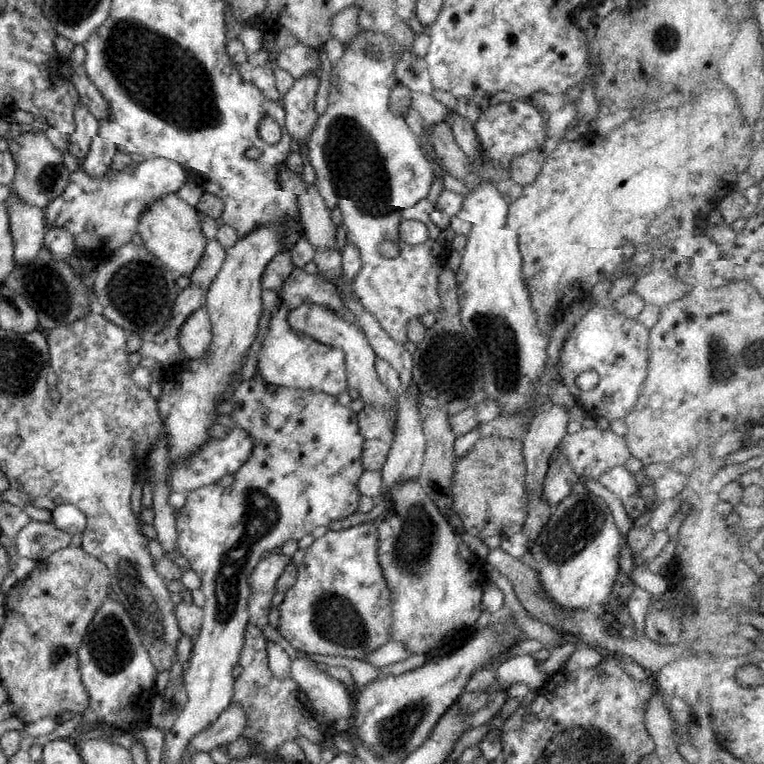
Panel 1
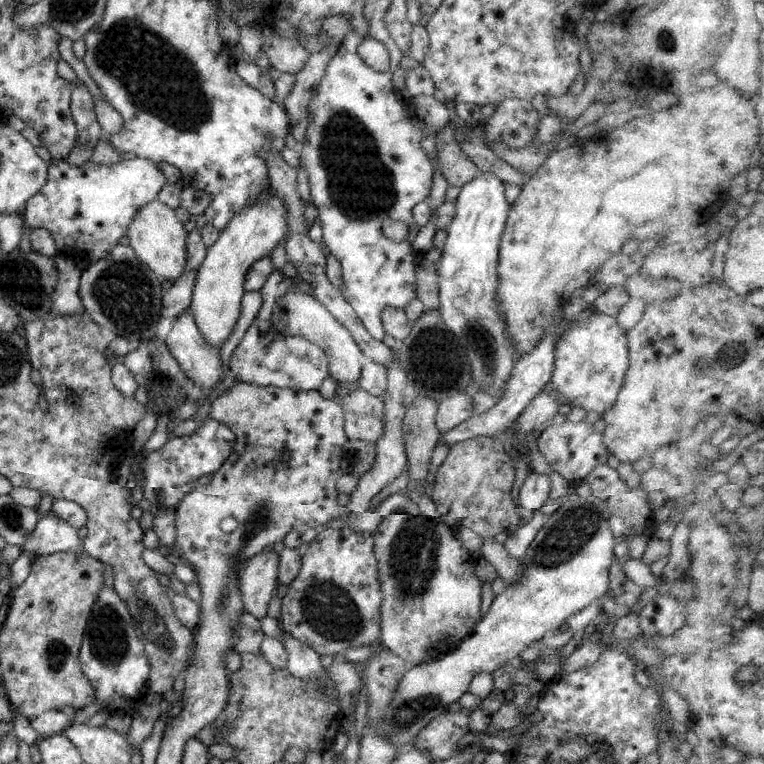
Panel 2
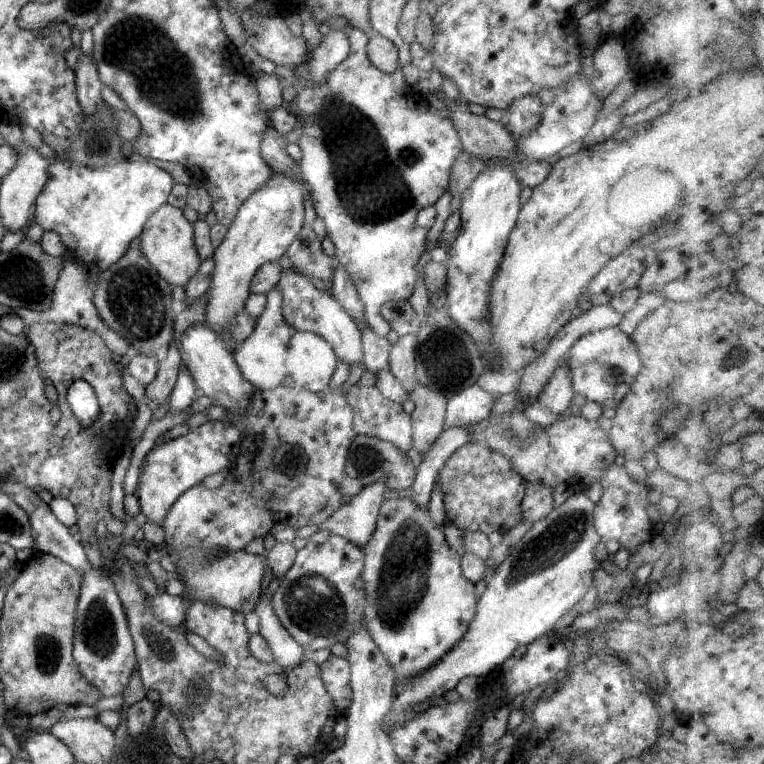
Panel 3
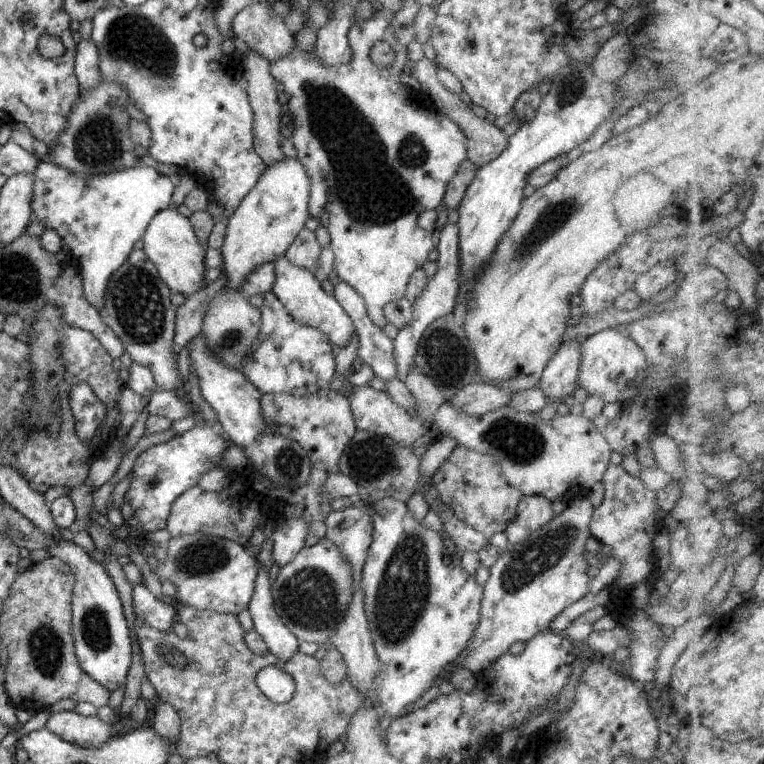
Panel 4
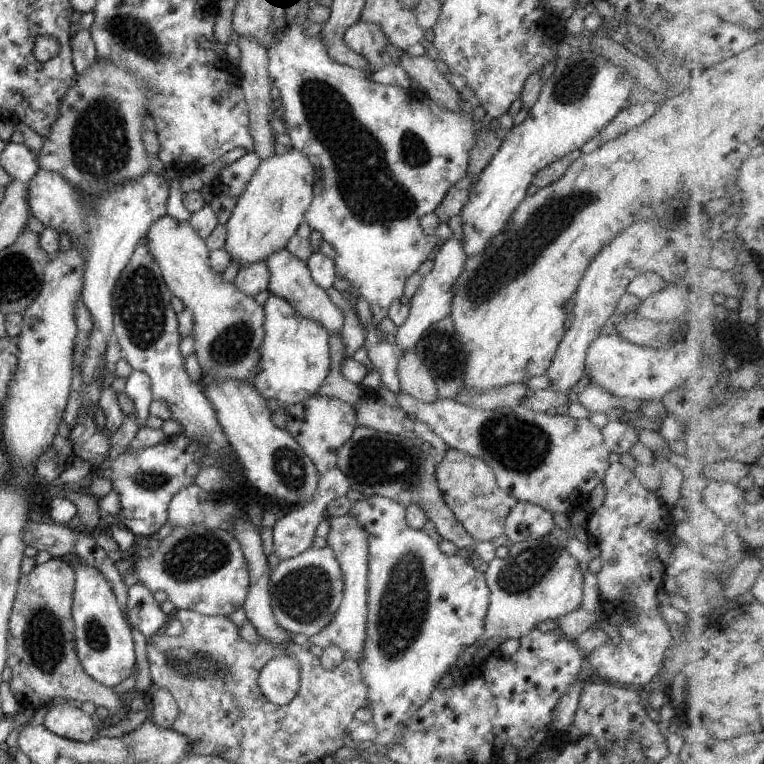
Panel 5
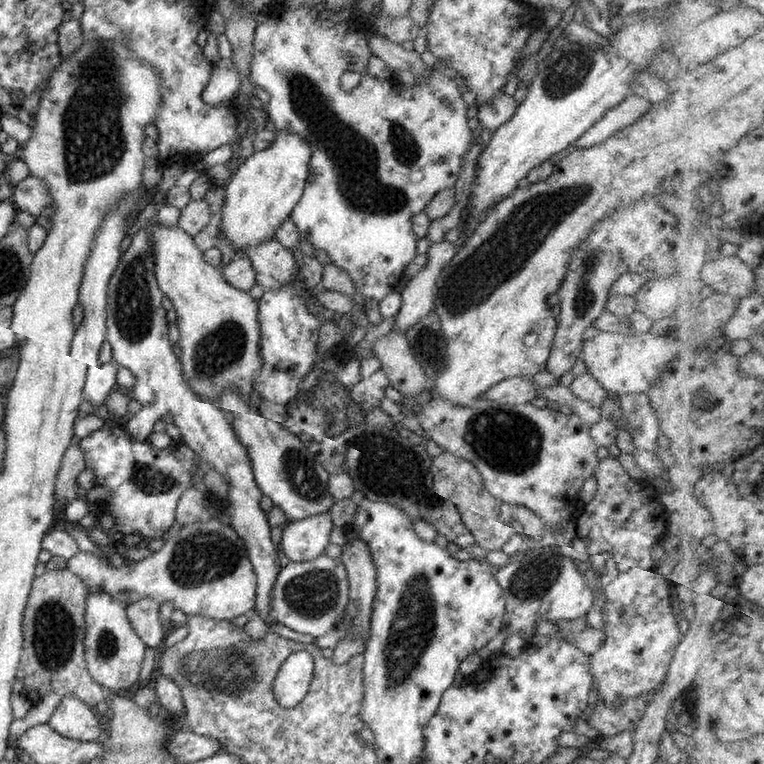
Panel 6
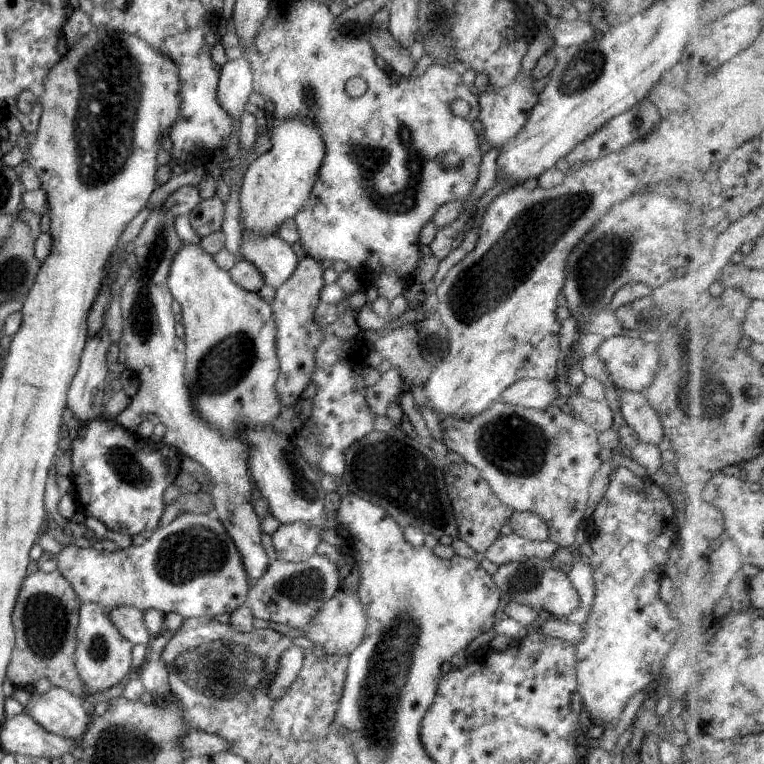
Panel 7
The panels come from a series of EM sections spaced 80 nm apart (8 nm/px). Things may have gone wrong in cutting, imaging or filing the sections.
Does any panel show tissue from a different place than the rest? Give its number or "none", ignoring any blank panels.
none

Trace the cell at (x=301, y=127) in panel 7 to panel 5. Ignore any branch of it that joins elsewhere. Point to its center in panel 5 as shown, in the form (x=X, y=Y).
(x=270, y=208)

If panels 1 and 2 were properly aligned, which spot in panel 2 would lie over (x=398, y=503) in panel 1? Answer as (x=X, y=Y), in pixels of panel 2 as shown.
(x=380, y=501)

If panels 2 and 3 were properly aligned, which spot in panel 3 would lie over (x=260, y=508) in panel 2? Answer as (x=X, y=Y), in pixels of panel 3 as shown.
(x=251, y=508)

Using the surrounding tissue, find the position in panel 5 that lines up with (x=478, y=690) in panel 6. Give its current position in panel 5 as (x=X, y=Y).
(x=468, y=686)

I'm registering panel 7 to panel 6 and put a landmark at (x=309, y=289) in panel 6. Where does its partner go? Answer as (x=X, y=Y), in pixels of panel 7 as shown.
(x=319, y=293)

